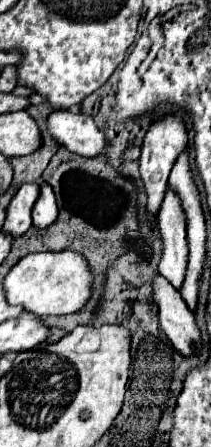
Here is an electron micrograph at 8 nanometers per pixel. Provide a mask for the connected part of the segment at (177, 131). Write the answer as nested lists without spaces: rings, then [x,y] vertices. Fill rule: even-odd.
[[[174,115],[162,117],[156,123],[152,123],[146,137],[144,137],[142,155],[140,155],[140,177],[144,181],[146,195],[148,195],[148,199],[146,199],[146,219],[150,221],[152,227],[158,223],[158,211],[162,207],[162,201],[164,201],[164,195],[166,195],[166,189],[168,189],[170,171],[172,171],[176,159],[180,157],[180,153],[186,149],[186,141],[188,141],[186,129],[184,129],[182,121]]]

